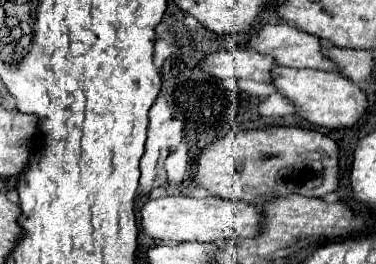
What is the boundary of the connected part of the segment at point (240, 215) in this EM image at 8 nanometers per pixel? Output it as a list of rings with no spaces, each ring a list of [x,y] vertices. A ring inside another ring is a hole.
[[[161,197],[161,199],[147,199],[141,207],[141,227],[143,233],[151,239],[161,241],[201,241],[201,243],[215,243],[215,239],[227,239],[231,235],[235,237],[247,237],[255,235],[255,227],[259,227],[259,215],[255,215],[255,205],[249,203],[227,203],[225,199],[211,199],[211,197]]]

